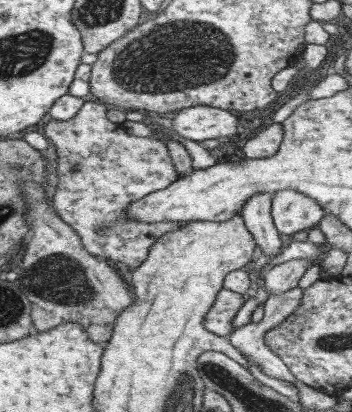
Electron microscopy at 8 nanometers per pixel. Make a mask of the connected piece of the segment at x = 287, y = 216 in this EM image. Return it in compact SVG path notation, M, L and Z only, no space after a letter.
M279 190L272 196L270 215L276 231L284 239L294 232L314 228L324 213L317 202L295 190Z

